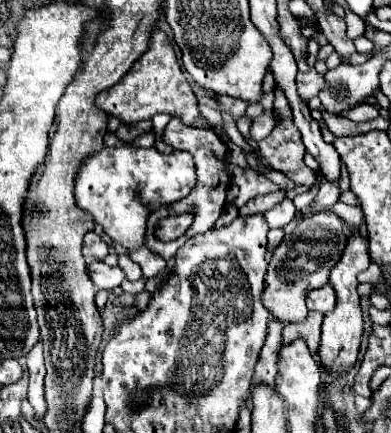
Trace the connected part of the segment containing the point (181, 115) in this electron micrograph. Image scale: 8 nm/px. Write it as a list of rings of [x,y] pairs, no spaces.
[[[163,30],[153,32],[147,52],[133,64],[133,68],[123,76],[119,84],[97,96],[95,106],[107,116],[119,118],[125,126],[133,126],[141,120],[151,120],[155,114],[169,114],[171,118],[179,118],[187,126],[195,124],[195,120],[199,118],[199,102]]]

